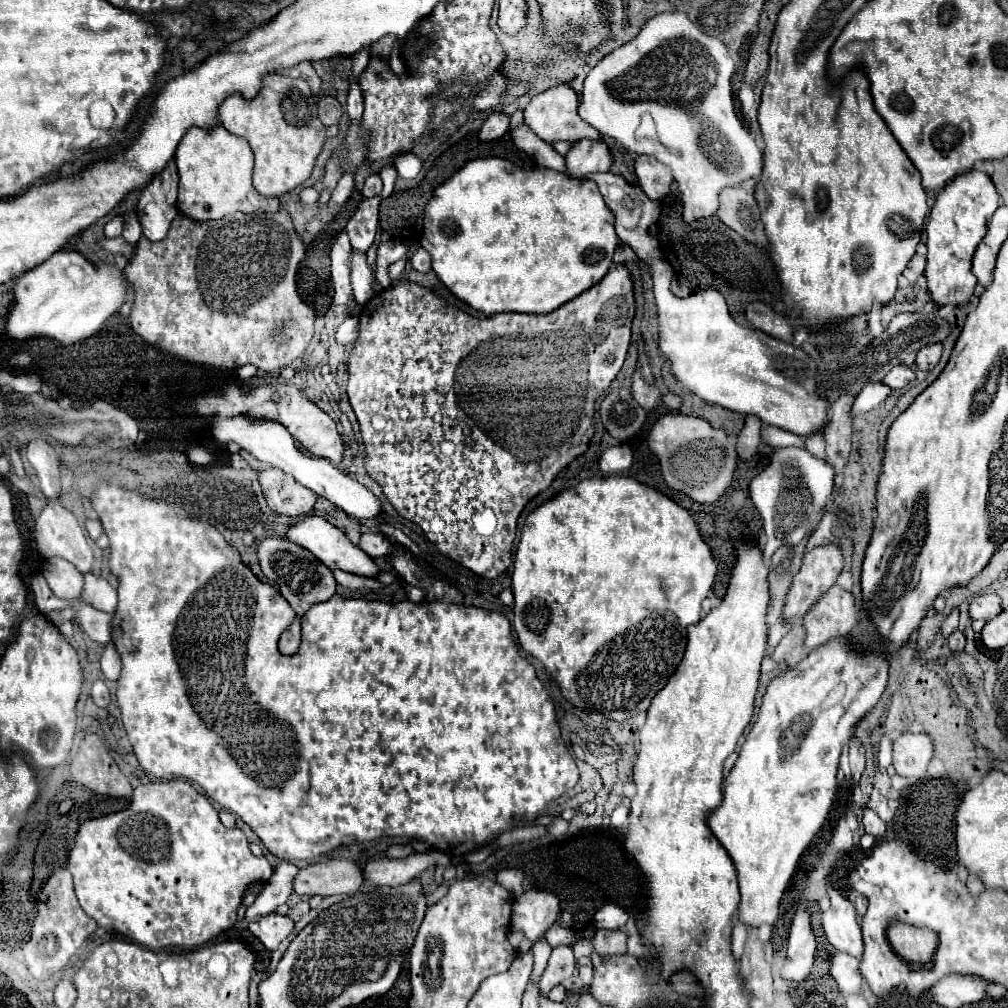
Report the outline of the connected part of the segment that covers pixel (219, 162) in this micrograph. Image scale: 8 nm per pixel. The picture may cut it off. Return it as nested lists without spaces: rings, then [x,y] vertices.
[[[223,125],[211,129],[191,127],[175,151],[175,163],[179,169],[179,199],[177,205],[183,215],[195,221],[221,219],[229,213],[253,213],[253,211],[277,211],[277,197],[265,197],[255,191],[251,181],[253,151],[245,139],[229,135]]]

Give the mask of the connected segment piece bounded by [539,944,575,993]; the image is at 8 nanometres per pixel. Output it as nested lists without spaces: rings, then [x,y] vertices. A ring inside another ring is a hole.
[[[572,944],[565,945],[565,947],[555,947],[553,953],[551,953],[551,957],[549,957],[547,969],[541,975],[541,983],[539,983],[541,991],[549,993],[551,987],[555,987],[555,985],[565,983],[567,979],[571,979],[573,971],[575,971],[575,957],[573,957]]]

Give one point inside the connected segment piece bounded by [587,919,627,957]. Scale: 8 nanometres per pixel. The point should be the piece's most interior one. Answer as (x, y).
(606, 942)

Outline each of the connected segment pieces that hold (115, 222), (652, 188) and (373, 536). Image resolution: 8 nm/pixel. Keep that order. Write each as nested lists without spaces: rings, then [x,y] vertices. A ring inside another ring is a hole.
[[[115,215],[115,217],[111,217],[107,223],[105,223],[105,227],[103,227],[103,233],[105,233],[105,237],[119,237],[121,235],[121,231],[123,231],[123,225],[125,225],[125,215]]]
[[[637,155],[635,159],[635,175],[639,179],[639,187],[649,199],[663,199],[671,191],[673,175],[671,171],[659,163],[655,157]]]
[[[365,533],[365,535],[361,535],[359,547],[373,559],[385,557],[387,549],[389,549],[389,539],[381,533]]]

